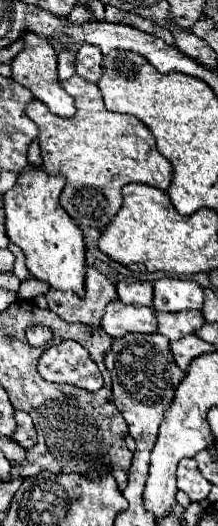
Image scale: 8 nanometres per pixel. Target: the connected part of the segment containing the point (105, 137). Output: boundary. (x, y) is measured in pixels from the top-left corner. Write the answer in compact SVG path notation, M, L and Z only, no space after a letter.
M74 75L62 81L62 87L76 103L76 115L62 119L32 99L26 115L38 125L38 143L42 149L42 165L48 173L66 175L66 187L60 195L60 205L76 221L76 225L96 227L104 231L122 207L122 187L128 183L154 185L166 191L174 179L170 161L158 153L152 131L136 117L112 113L104 107L100 89L94 83Z

